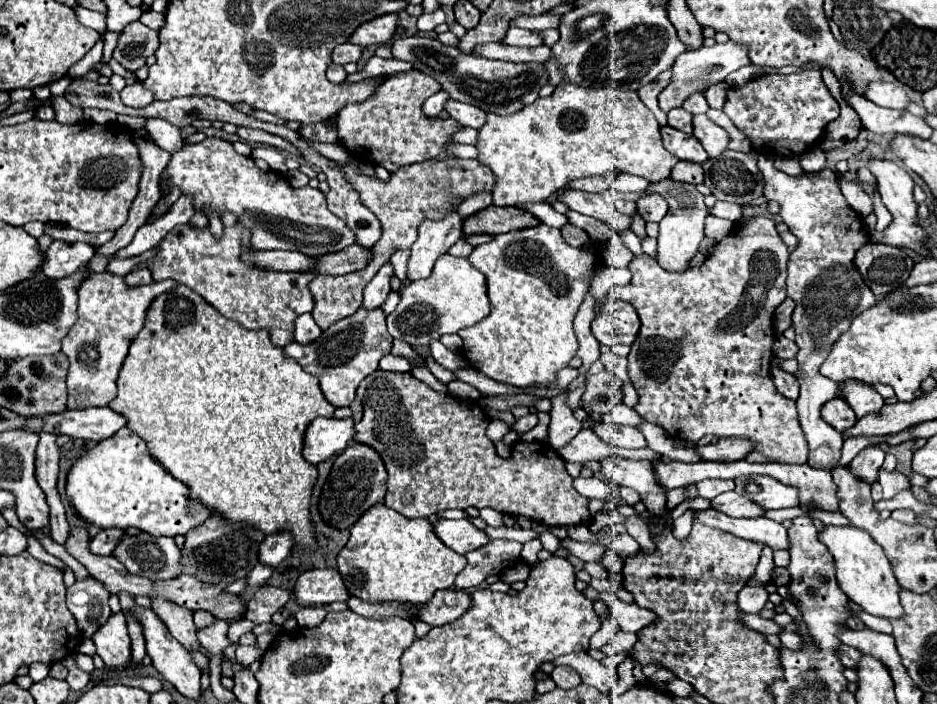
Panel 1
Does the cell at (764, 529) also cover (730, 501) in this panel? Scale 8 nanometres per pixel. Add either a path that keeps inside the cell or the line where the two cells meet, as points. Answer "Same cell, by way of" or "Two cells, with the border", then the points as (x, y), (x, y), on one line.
Two cells, with the border (713, 509), (718, 510), (723, 514), (727, 514), (727, 516), (733, 518), (751, 519), (765, 517)

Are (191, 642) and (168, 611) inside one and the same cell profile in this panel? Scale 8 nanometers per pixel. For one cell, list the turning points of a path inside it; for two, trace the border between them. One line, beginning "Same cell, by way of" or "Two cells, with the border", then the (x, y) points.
Same cell, by way of (178, 627)

